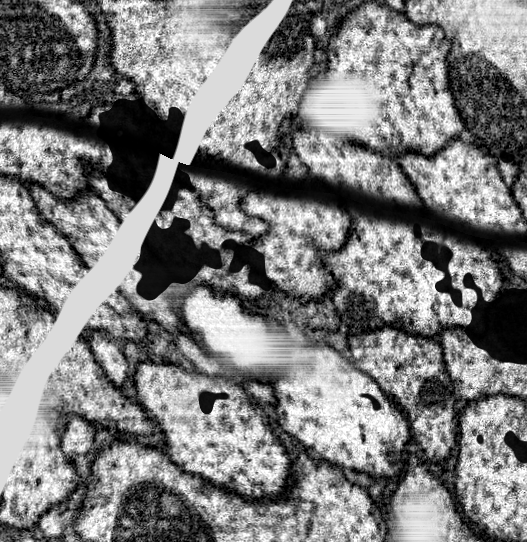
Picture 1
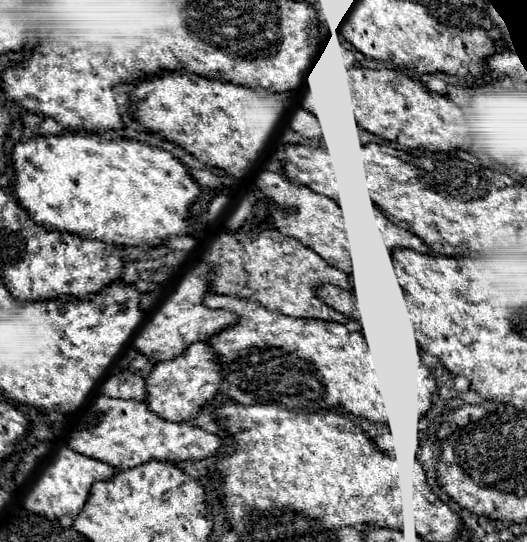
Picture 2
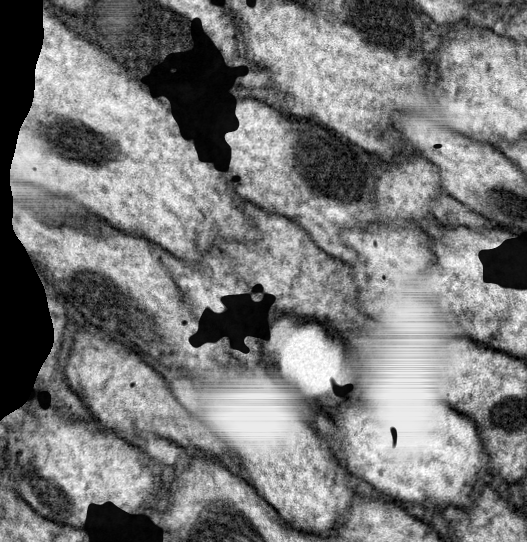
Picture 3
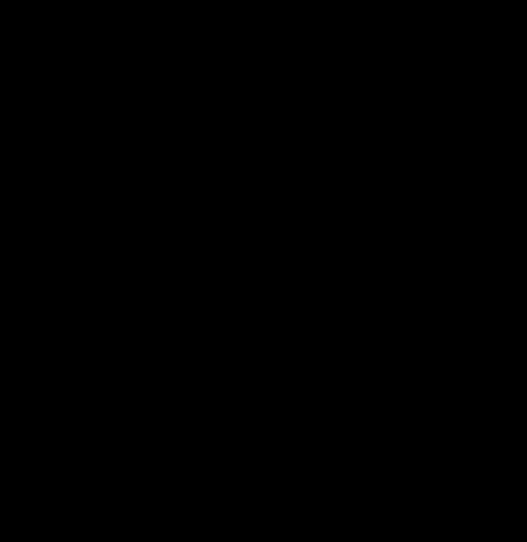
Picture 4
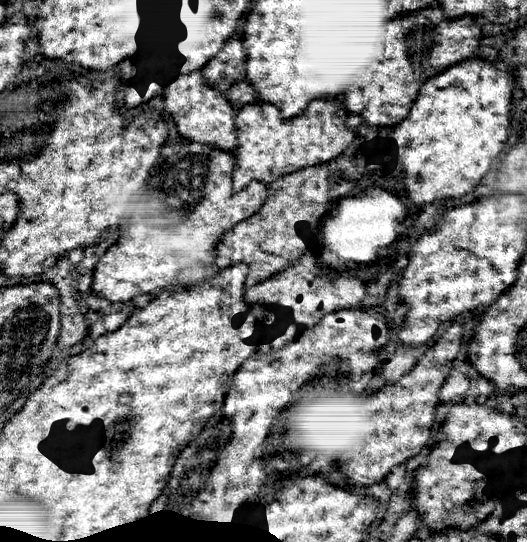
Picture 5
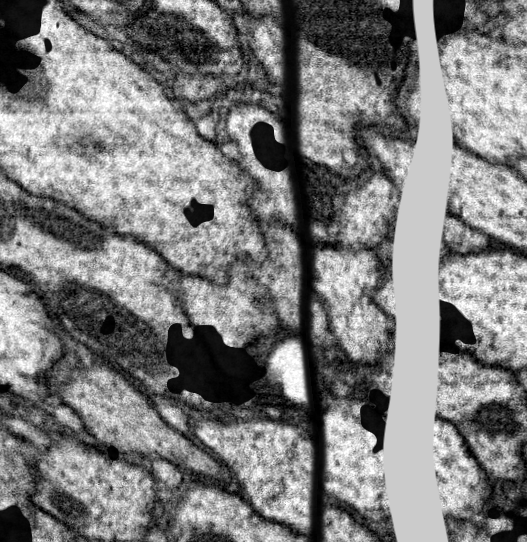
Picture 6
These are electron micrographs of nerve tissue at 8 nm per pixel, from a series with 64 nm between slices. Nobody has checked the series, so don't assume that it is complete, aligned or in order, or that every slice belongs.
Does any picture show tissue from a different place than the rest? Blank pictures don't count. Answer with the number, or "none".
none

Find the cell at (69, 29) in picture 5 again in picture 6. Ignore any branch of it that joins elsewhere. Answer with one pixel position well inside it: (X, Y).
(487, 94)

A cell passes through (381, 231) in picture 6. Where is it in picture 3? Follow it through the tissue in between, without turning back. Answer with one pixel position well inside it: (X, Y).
(407, 191)

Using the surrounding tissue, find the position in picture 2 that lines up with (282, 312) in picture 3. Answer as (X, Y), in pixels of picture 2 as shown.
(243, 225)

